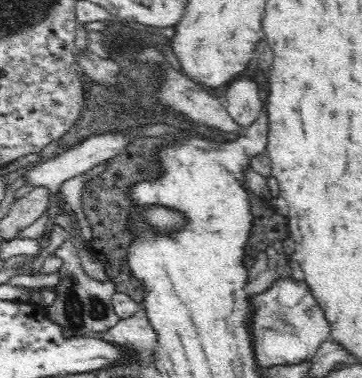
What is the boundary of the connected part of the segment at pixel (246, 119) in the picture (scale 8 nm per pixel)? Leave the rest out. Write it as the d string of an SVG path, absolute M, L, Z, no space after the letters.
M239 77L231 80L227 83L224 106L237 125L247 128L263 111L259 85L255 81L239 79Z

